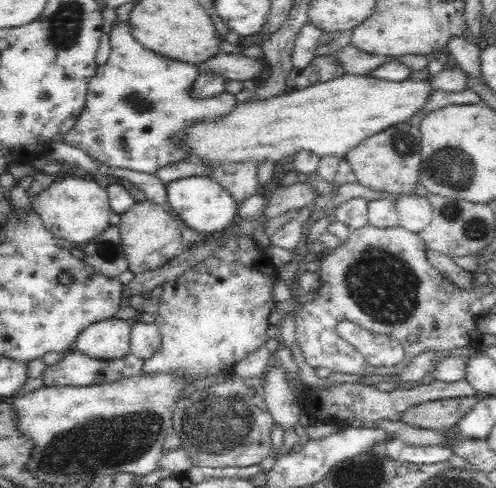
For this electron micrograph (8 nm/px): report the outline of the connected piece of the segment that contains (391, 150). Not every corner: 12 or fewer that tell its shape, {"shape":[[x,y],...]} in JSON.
{"shape":[[402,122],[345,156],[360,185],[408,196],[422,134]]}

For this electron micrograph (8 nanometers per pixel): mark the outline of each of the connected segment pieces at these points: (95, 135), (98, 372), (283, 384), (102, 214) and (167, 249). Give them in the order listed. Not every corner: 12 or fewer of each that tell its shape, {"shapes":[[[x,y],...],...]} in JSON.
{"shapes":[[[109,33],[63,142],[111,168],[155,174],[190,159],[194,122],[230,114],[194,98],[199,75]],[[76,348],[46,365],[43,386],[83,387],[141,374],[128,353],[102,360]],[[273,360],[265,371],[266,405],[282,428],[300,425],[300,404]],[[85,177],[54,182],[31,206],[74,245],[111,226],[107,188]],[[137,202],[120,215],[134,274],[163,267],[186,249],[184,224]]]}

